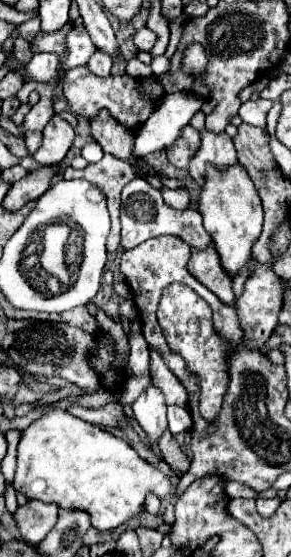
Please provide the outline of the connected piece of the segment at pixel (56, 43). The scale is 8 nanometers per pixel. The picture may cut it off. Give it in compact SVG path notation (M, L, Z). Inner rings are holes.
M68 22L59 32L47 34L47 32L39 32L35 36L35 40L31 42L31 52L55 52L59 56L59 62L63 64L67 58L67 46L65 46L65 36L72 29L73 24Z

